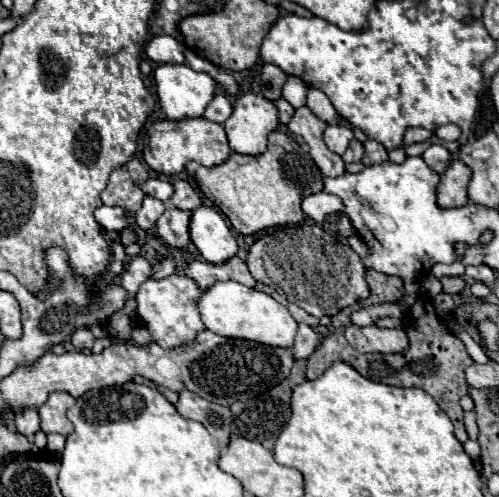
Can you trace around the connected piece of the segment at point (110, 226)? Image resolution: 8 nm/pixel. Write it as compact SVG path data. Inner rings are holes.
M101 206L95 210L95 220L105 230L123 230L123 228L135 228L135 216L121 206Z

